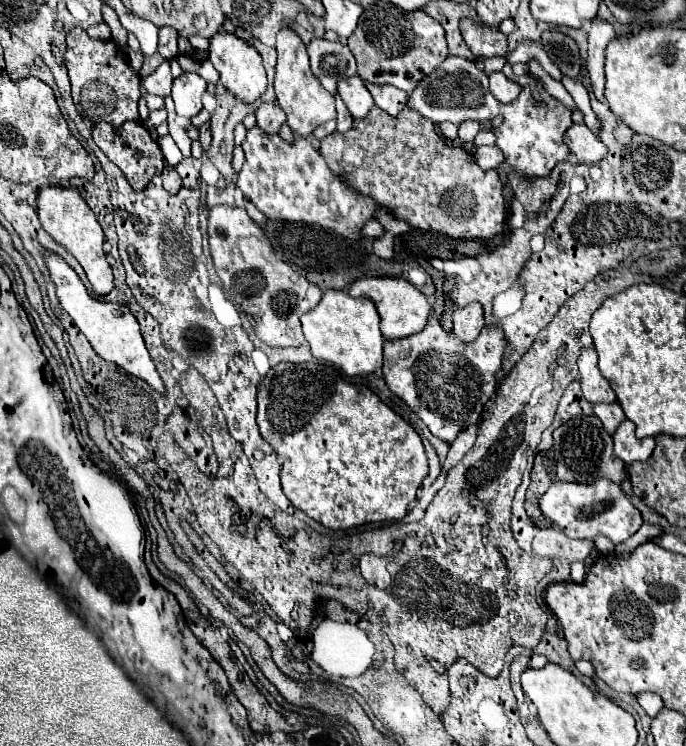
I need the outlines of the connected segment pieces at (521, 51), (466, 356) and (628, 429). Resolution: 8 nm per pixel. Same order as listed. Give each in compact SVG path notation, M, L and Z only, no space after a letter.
M524 41L524 43L520 43L518 49L514 49L514 51L506 57L506 61L508 61L510 65L514 65L514 63L526 63L526 61L532 59L532 57L536 57L536 59L540 61L540 65L546 69L546 73L548 73L550 77L554 77L554 79L560 79L560 77L562 77L560 69L556 67L556 63L550 61L550 57L544 53L542 45L540 45L540 43L534 43L534 41Z
M428 317L426 327L420 333L414 333L404 339L396 341L384 341L384 379L392 393L396 393L406 405L424 421L424 425L430 429L430 433L446 443L452 443L460 431L464 431L468 425L476 425L480 417L486 411L486 403L492 395L496 395L500 379L496 377L502 369L502 355L504 355L506 339L498 325L486 325L480 335L464 343L454 333L448 333L440 327L436 317Z
M624 421L614 433L614 455L620 457L626 465L634 461L646 461L654 451L654 437L638 439L634 435L634 423Z

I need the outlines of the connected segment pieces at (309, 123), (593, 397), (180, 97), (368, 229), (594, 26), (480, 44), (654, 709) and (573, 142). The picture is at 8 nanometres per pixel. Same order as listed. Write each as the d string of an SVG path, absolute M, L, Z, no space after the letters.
M282 29L278 33L276 41L276 51L278 51L278 63L276 63L276 79L274 79L274 91L276 91L276 102L286 113L286 123L290 129L298 135L310 135L318 125L322 125L328 119L336 117L336 107L334 107L334 97L328 93L322 83L316 79L316 75L310 69L308 55L306 55L306 45L298 37L296 31L292 29Z
M588 347L578 357L582 393L590 403L614 403L616 395L608 383L608 379L598 371L598 355L594 347Z
M182 73L174 79L172 99L180 117L194 117L202 109L202 95L206 93L206 81L196 73Z
M374 219L367 221L362 229L365 238L376 239L384 233L383 227Z
M594 17L588 29L588 75L600 101L604 99L604 49L612 37L614 27L608 21Z
M470 17L460 19L460 33L468 49L476 59L486 59L494 55L506 55L508 53L508 37L500 33L498 29L492 29L484 23L478 23Z
M638 693L636 701L640 703L640 707L644 707L644 711L650 715L651 718L656 717L656 713L664 707L662 699L656 693Z
M572 125L564 133L564 143L570 147L580 163L594 165L606 157L606 145L586 125Z

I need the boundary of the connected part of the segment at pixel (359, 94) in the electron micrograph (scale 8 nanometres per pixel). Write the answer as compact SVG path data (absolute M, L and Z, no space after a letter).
M352 77L350 81L340 81L338 93L340 93L342 101L346 103L348 111L356 119L364 117L372 107L372 95L368 93L368 89L360 77Z

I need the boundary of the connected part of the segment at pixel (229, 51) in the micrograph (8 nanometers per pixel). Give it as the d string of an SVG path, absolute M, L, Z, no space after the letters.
M218 31L210 39L208 47L208 61L214 65L214 69L220 73L220 83L236 97L242 101L256 101L264 91L266 91L266 71L262 65L262 57L256 51L254 45L248 41L236 37L234 33L228 31Z

